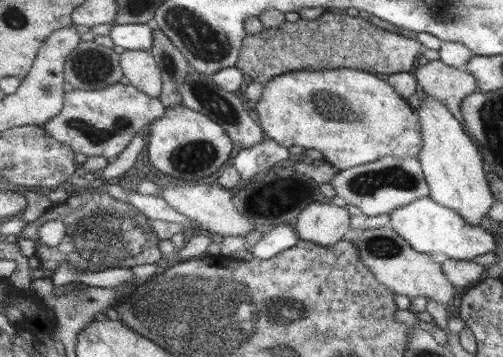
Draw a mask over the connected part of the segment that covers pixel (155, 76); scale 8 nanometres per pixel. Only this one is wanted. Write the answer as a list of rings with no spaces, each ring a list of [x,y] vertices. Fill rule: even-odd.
[[[129,50],[119,54],[119,66],[129,85],[158,98],[162,90],[161,67],[149,52]]]

